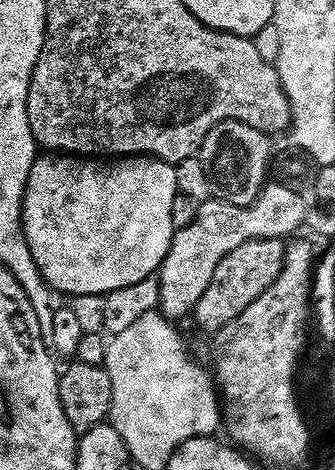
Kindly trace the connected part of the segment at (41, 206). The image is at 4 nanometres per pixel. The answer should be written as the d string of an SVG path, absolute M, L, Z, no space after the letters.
M44 153L34 161L30 169L30 181L26 185L24 194L24 236L30 247L30 253L48 282L53 292L60 291L67 297L78 295L107 296L114 290L125 289L127 286L137 285L139 282L153 278L166 261L170 253L172 238L176 236L174 221L170 217L170 209L174 209L174 197L178 194L176 189L176 169L173 164L163 163L160 159L151 157L124 157L119 161L101 161L96 157L77 157L63 153Z

